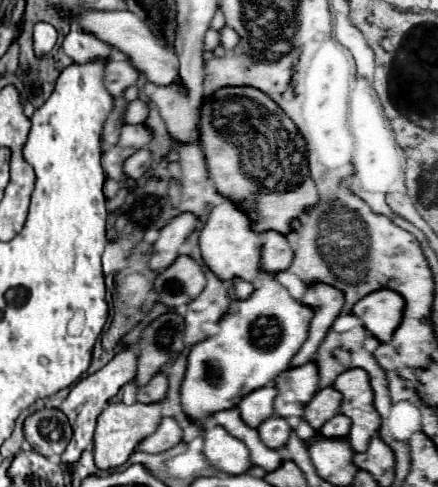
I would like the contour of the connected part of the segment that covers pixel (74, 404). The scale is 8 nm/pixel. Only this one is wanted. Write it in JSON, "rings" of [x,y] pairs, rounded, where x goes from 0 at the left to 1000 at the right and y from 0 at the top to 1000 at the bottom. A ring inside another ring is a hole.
{"rings":[[[297,715],[279,719],[279,723],[265,727],[233,760],[224,760],[224,764],[196,772],[196,776],[187,776],[187,780],[160,801],[155,817],[132,834],[132,842],[142,842],[142,846],[155,854],[160,875],[164,875],[164,883],[169,883],[164,908],[155,912],[155,920],[146,924],[146,932],[137,936],[142,957],[164,957],[169,949],[183,945],[187,928],[210,916],[210,895],[215,895],[215,875],[219,875],[224,850],[228,850],[228,846],[237,842],[237,834],[247,830],[242,821],[251,821],[256,813],[265,813],[269,801],[274,801],[288,784],[301,784],[301,780],[306,780],[306,772],[311,772],[311,747],[315,747],[315,739],[311,739],[306,723],[301,723]]]}

